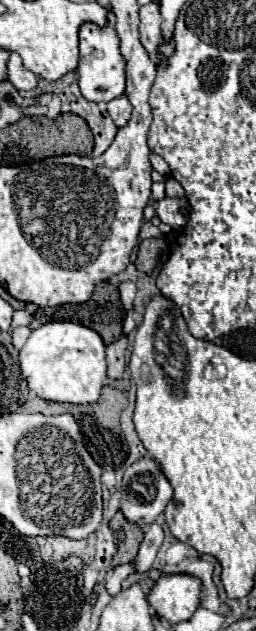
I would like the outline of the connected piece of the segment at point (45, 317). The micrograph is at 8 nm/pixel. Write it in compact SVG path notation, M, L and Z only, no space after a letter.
M101 282L101 284L95 286L93 296L83 304L63 304L63 306L53 306L53 308L37 308L37 312L33 316L33 330L39 328L41 324L55 322L55 320L77 322L77 324L83 324L83 326L95 330L103 338L105 344L111 344L121 336L123 318L125 318L125 310L123 310L123 304L121 304L121 298L119 298L119 290L109 282Z

